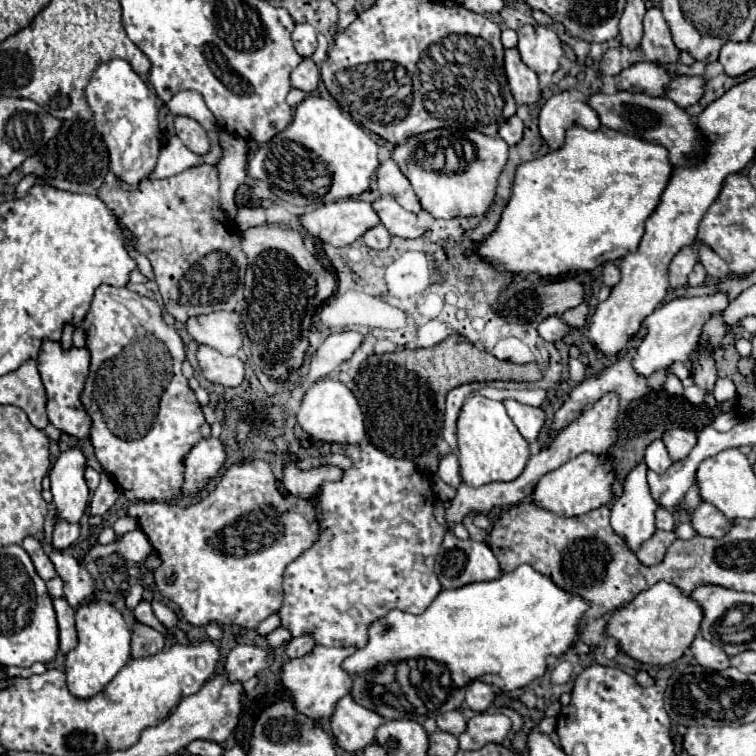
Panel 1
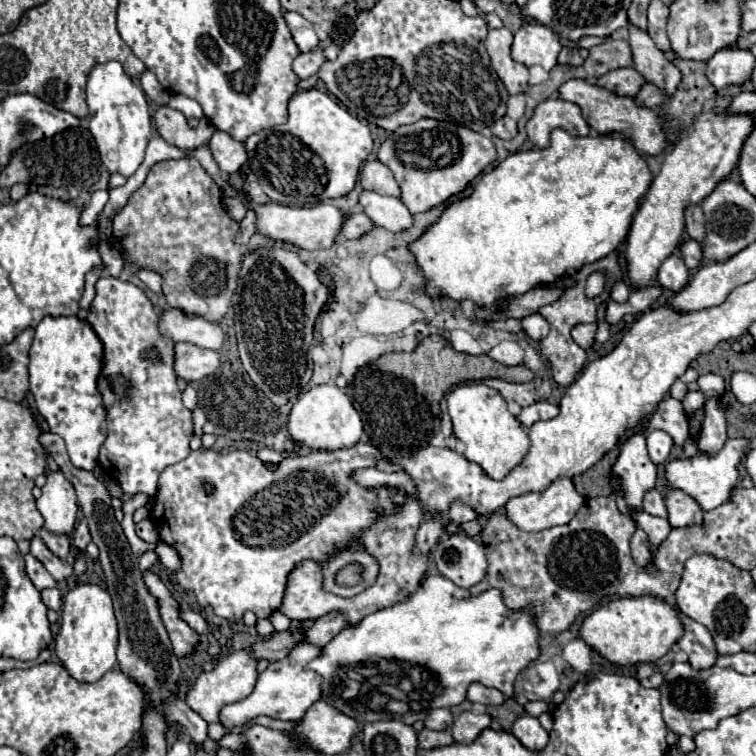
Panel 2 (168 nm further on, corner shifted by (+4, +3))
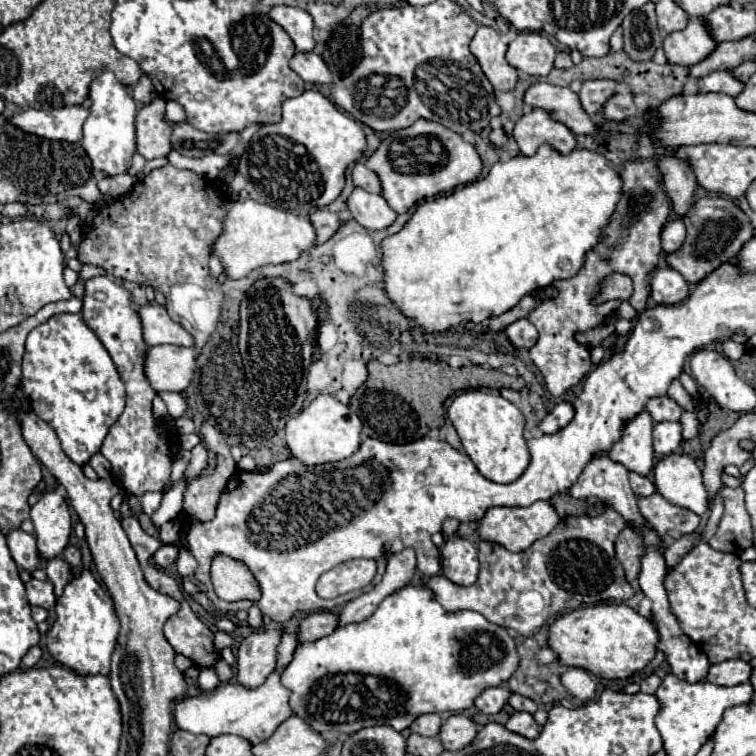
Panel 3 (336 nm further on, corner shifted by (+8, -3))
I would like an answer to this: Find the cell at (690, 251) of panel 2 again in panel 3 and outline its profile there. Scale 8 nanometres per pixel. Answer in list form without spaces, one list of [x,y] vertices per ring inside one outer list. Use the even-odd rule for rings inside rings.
[[[674,219],[670,221],[664,231],[662,231],[662,249],[664,253],[676,253],[680,251],[680,247],[684,245],[686,239],[686,227],[682,219]]]

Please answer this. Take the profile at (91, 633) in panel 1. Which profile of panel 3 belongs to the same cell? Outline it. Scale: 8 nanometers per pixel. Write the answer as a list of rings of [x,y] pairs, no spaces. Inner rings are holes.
[[[90,571],[72,579],[56,601],[56,621],[48,631],[50,655],[78,675],[108,675],[110,657],[116,647],[120,623],[116,619],[110,595],[100,587]]]

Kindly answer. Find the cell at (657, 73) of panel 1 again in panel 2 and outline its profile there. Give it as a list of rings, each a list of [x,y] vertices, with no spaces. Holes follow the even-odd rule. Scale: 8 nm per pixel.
[[[624,67],[624,69],[616,69],[616,71],[608,71],[606,75],[596,79],[598,87],[608,89],[614,95],[622,95],[622,97],[634,97],[638,93],[638,89],[644,85],[646,81],[640,77],[640,73],[636,73],[636,69],[632,67]]]

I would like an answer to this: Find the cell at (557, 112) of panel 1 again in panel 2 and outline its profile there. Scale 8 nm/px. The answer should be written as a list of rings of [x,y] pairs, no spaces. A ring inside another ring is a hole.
[[[554,97],[538,103],[534,115],[526,123],[526,133],[534,147],[544,149],[550,145],[550,131],[558,127],[568,131],[572,137],[586,137],[590,131],[578,105]]]

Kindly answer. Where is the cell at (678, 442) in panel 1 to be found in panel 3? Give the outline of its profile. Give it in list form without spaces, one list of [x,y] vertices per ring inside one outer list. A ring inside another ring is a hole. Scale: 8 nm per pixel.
[[[664,395],[664,397],[650,399],[646,405],[646,411],[650,413],[654,423],[662,423],[662,421],[678,421],[684,409],[674,399]]]

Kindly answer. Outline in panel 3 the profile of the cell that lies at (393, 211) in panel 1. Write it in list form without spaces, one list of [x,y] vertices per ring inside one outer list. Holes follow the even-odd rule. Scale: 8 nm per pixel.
[[[358,187],[348,197],[348,211],[362,227],[370,231],[386,229],[396,221],[396,213],[388,207],[382,195],[374,195]]]

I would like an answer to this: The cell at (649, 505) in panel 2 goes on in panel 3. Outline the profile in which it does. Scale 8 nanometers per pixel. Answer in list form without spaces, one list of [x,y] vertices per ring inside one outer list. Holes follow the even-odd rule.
[[[630,473],[630,487],[632,487],[634,495],[638,495],[638,497],[648,497],[656,491],[654,483],[648,477],[642,477],[642,475],[636,475],[636,473]]]

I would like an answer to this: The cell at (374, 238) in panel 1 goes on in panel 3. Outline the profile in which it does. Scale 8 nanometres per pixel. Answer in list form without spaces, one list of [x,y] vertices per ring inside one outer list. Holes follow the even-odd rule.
[[[318,209],[316,213],[310,215],[310,221],[316,227],[316,235],[318,235],[318,243],[326,243],[332,235],[336,235],[336,231],[342,227],[344,219],[340,217],[340,213],[332,213],[328,209]]]

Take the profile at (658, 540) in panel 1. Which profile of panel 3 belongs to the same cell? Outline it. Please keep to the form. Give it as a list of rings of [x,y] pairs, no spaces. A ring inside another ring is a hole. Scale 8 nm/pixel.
[[[624,529],[616,539],[616,557],[624,565],[626,579],[634,581],[640,573],[640,559],[642,559],[642,539],[636,531]]]

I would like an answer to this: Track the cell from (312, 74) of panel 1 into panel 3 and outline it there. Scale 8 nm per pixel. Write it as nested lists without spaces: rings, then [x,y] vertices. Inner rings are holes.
[[[314,51],[310,53],[296,53],[290,59],[290,69],[304,81],[310,85],[316,83],[330,83],[332,81],[332,73],[326,67],[326,63],[322,61],[320,55],[316,55]]]

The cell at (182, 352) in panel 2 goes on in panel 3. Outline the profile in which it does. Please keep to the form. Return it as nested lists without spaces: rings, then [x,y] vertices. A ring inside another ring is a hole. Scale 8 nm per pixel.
[[[156,345],[146,355],[146,377],[154,391],[184,391],[198,367],[196,349],[176,345]]]

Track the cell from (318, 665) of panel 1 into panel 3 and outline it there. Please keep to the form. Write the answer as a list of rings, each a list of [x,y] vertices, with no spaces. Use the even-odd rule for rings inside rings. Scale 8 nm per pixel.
[[[272,671],[268,679],[256,687],[256,689],[244,689],[242,685],[222,685],[214,689],[210,695],[198,695],[198,697],[186,697],[174,707],[174,719],[178,729],[190,731],[190,733],[204,733],[208,737],[218,737],[224,733],[238,735],[248,739],[252,745],[268,739],[280,723],[284,723],[288,717],[292,717],[292,707],[288,703],[288,691],[280,683],[280,671]]]

